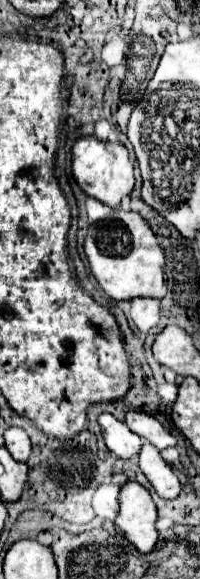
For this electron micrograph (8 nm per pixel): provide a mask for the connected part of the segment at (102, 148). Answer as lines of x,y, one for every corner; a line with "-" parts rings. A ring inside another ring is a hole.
80,137
72,147
72,175
78,187
112,209
120,209
120,201
134,189
134,165
122,143
104,143
96,137

